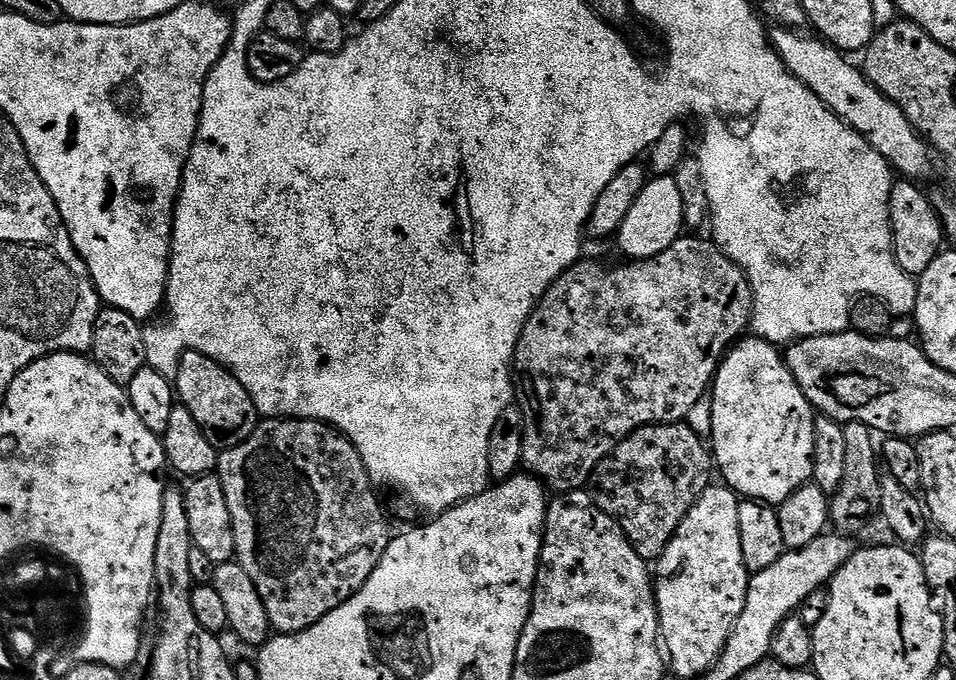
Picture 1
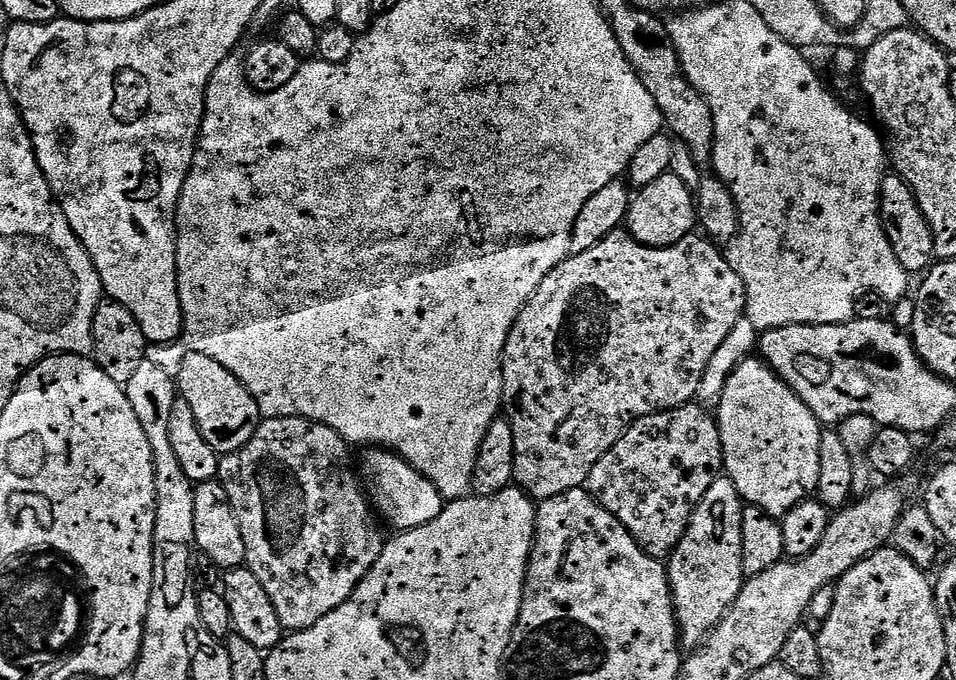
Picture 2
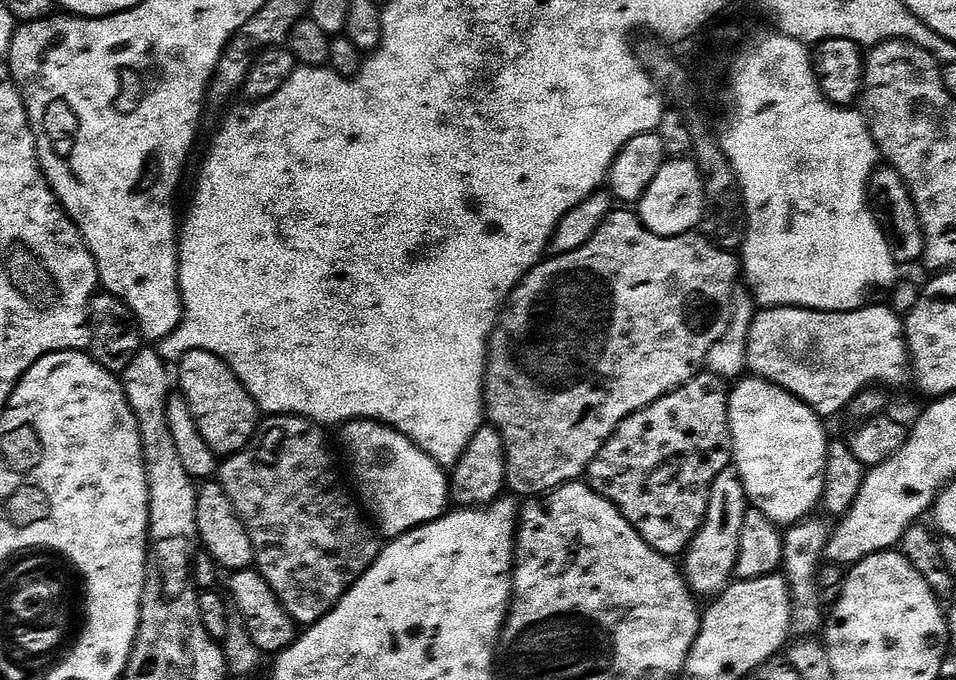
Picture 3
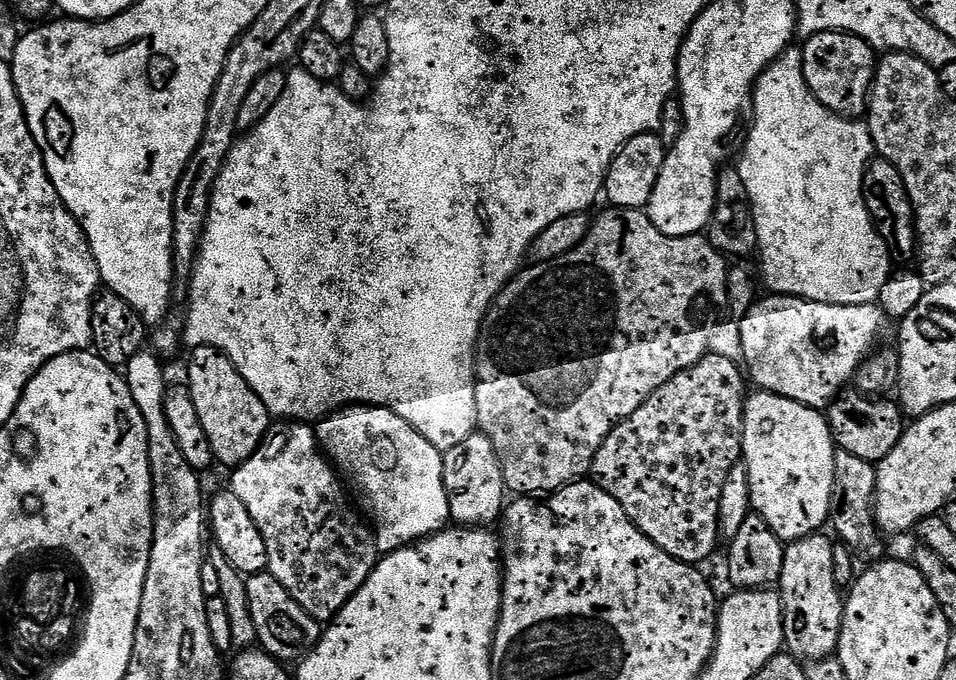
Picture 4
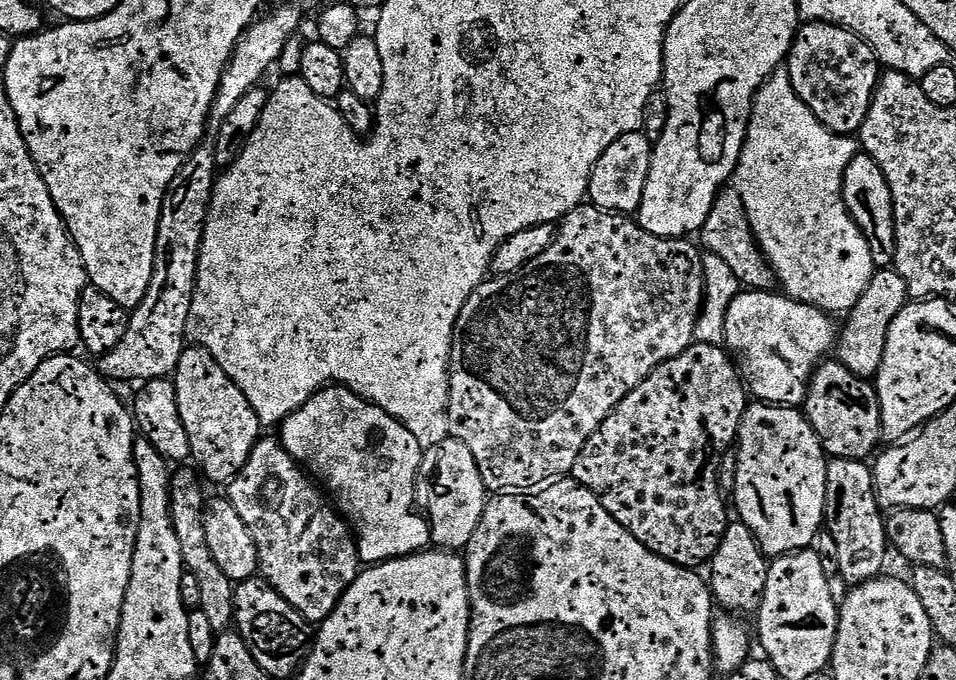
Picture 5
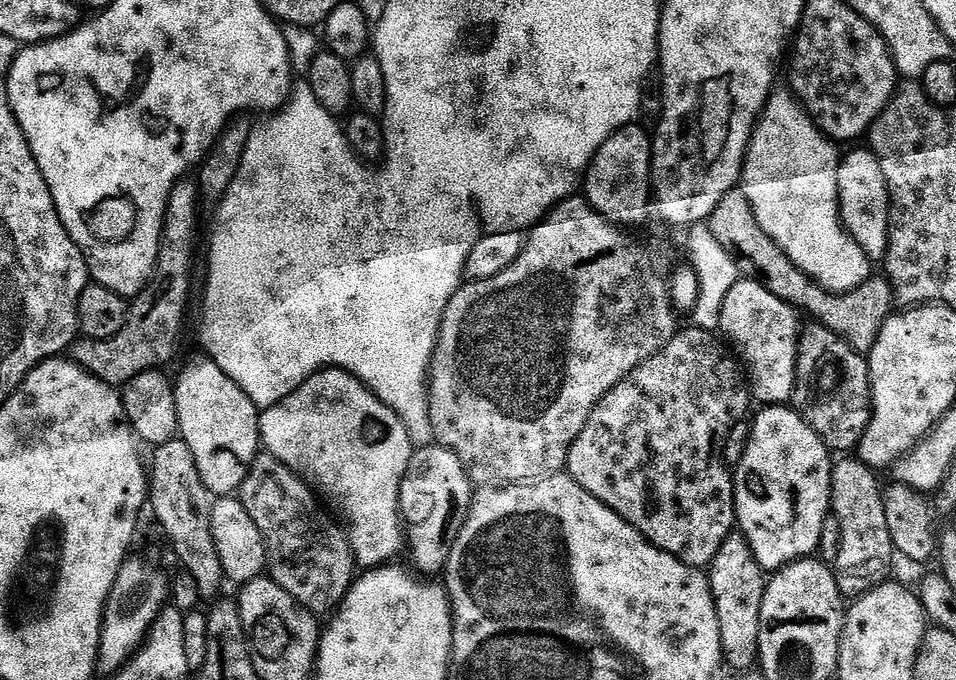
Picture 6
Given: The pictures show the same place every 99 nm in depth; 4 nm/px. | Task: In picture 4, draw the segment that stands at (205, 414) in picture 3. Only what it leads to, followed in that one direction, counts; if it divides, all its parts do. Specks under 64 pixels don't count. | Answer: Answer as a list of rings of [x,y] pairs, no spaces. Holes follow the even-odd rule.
[[[198,348],[188,360],[188,396],[192,399],[192,408],[196,411],[196,420],[200,423],[202,434],[232,434],[242,436],[242,452],[255,450],[264,441],[264,435],[270,427],[270,417],[266,406],[250,390],[250,386],[238,374],[236,367],[228,361],[223,352],[214,348]]]

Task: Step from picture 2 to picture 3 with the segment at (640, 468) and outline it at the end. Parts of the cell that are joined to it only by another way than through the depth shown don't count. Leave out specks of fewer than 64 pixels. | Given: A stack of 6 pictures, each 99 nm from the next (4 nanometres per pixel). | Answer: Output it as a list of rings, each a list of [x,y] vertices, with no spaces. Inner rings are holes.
[[[710,374],[697,375],[689,384],[683,384],[669,396],[663,396],[650,407],[627,416],[604,443],[600,453],[592,459],[586,473],[592,491],[609,500],[630,522],[632,529],[655,552],[661,552],[666,557],[676,558],[687,552],[688,545],[706,518],[712,483],[732,460],[728,394],[729,389],[719,379]]]

